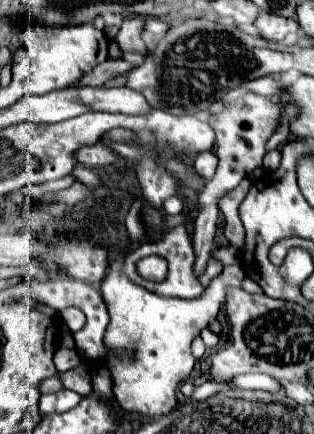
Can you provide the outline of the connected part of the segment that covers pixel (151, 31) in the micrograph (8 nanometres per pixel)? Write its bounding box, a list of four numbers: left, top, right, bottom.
[144,17,172,43]

